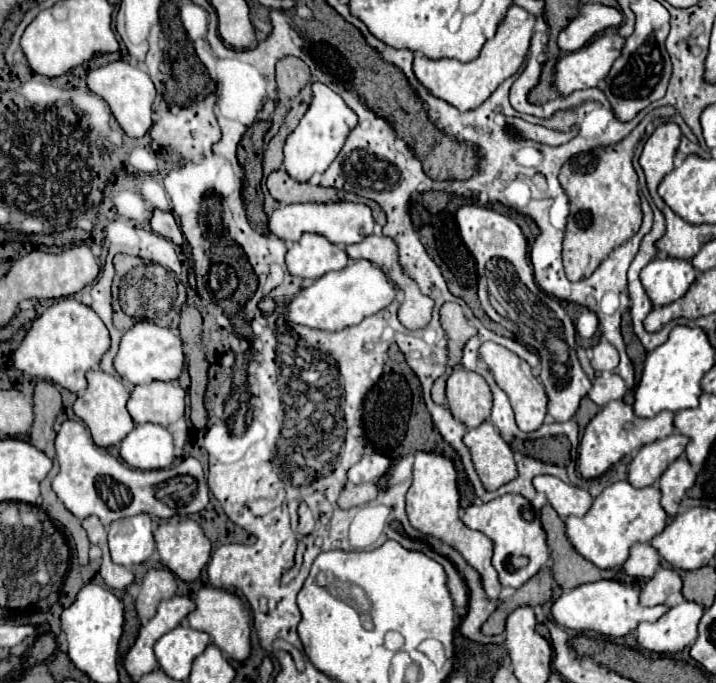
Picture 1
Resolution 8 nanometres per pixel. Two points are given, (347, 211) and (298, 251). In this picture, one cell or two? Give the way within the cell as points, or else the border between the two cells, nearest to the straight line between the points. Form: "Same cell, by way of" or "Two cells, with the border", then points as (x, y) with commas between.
Two cells, with the border (288, 244), (300, 240), (303, 234), (311, 233), (325, 236), (329, 242), (345, 247)

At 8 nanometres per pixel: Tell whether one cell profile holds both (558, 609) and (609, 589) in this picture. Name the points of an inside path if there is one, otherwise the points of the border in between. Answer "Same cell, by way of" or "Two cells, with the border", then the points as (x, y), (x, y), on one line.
Same cell, by way of (584, 608)

